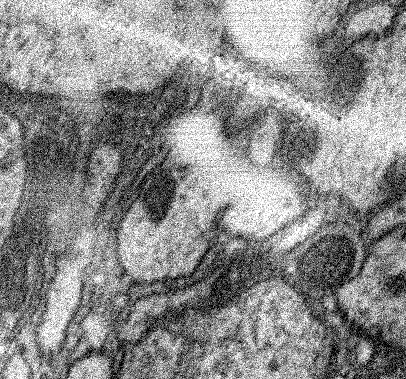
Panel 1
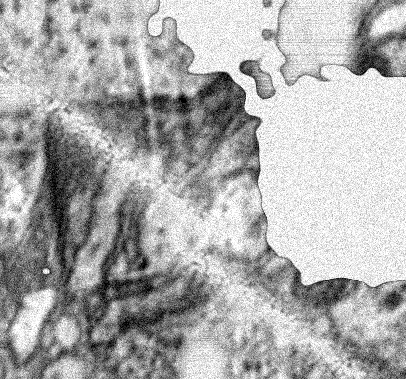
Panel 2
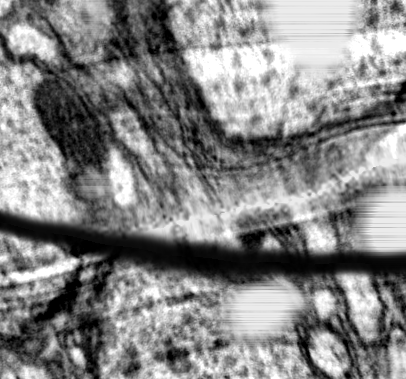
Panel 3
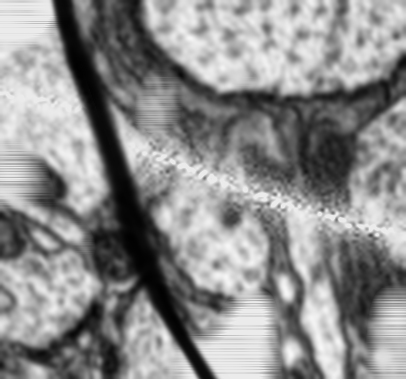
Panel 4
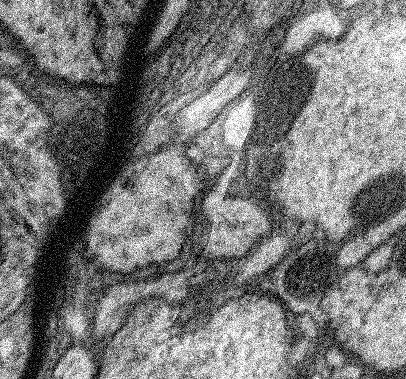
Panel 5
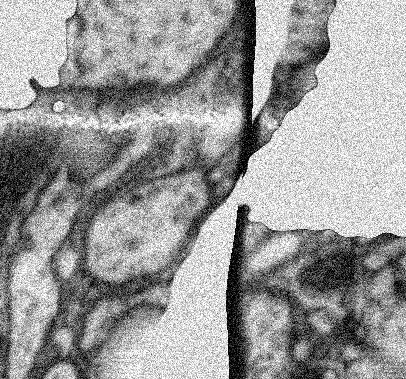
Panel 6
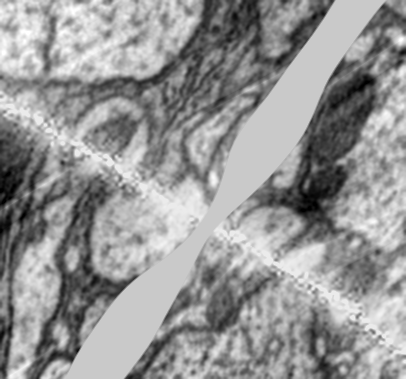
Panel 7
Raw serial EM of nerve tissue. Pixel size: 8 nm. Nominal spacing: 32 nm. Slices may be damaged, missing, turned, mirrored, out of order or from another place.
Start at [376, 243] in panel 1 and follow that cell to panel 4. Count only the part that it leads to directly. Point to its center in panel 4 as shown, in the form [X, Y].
[46, 241]

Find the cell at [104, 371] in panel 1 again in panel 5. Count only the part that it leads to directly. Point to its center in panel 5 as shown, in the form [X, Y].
[76, 368]

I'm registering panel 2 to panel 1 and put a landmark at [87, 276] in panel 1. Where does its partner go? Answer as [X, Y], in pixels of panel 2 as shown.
[108, 267]

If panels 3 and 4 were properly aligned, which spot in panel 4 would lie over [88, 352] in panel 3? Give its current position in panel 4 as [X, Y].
[106, 376]

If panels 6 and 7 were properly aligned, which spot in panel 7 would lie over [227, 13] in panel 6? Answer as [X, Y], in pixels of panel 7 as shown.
[200, 14]

